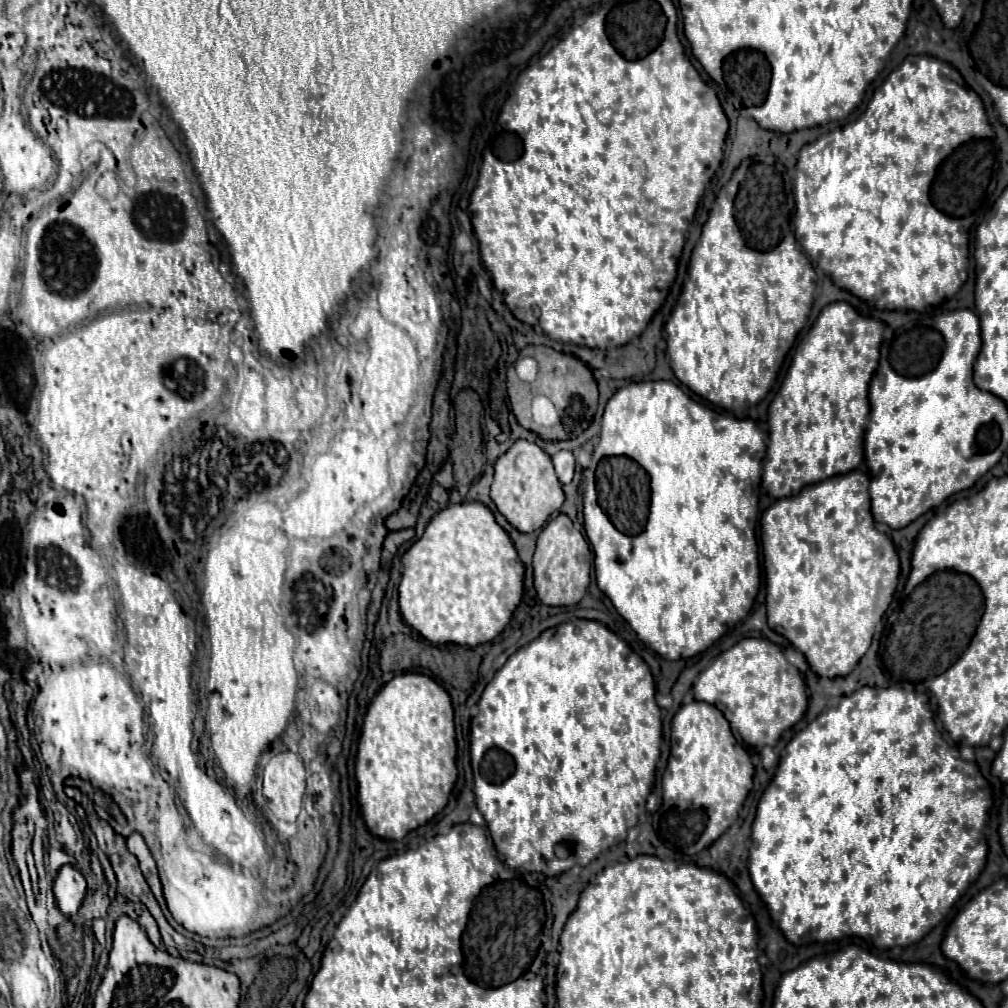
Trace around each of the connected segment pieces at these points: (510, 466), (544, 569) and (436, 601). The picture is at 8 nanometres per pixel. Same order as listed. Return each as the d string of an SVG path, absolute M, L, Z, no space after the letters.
M517 440L495 464L491 500L513 528L529 534L543 528L547 524L547 518L559 512L565 496L559 480L555 478L551 458L537 444Z
M565 514L553 518L539 534L533 556L533 586L537 590L539 600L545 606L575 606L587 592L591 580L591 560L591 548L585 536L579 530L575 530L573 522Z
M481 502L451 504L431 518L425 534L403 554L399 612L403 620L433 644L479 646L503 632L523 594L523 564L507 532Z

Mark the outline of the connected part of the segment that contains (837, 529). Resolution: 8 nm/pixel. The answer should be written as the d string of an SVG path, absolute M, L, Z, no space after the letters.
M853 470L851 474L805 486L797 496L777 500L761 518L761 544L769 628L803 652L817 676L847 676L867 652L873 630L893 600L901 570L891 538L875 528L869 504L869 474Z

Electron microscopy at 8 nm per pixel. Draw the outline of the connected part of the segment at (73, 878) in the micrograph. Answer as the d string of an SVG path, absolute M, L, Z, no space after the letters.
M71 864L61 866L61 870L53 882L53 894L55 894L57 906L63 914L73 916L79 910L85 890L87 890L87 884L85 884L85 878L81 876L81 872L77 868L73 868Z

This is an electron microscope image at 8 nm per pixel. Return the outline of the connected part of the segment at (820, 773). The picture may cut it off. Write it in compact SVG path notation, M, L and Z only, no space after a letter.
M898 685L859 688L851 696L843 696L835 708L817 716L787 744L775 776L757 804L757 814L751 826L751 842L755 844L749 848L751 882L759 892L771 920L795 946L805 946L811 942L831 942L845 936L869 936L877 948L893 948L919 942L933 926L943 920L949 908L958 901L969 884L977 880L979 872L985 866L987 844L983 844L983 828L987 820L987 808L991 804L989 798L989 784L981 776L977 766L973 762L961 760L959 750L949 748L949 744L941 738L939 730L935 728L933 712L929 708L925 692L907 691Z

